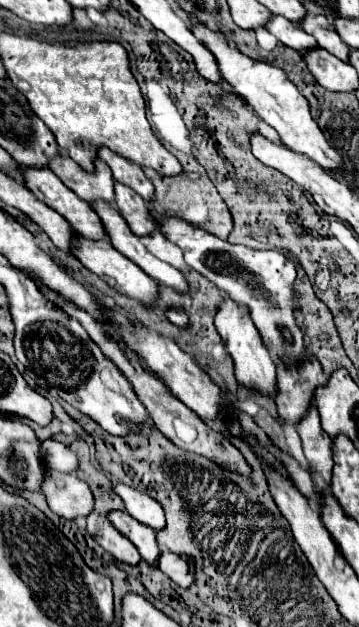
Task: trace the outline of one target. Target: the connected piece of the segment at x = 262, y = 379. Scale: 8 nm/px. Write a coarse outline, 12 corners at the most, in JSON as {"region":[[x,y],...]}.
{"region":[[226,297],[214,325],[238,383],[276,391],[276,363],[248,309]]}

